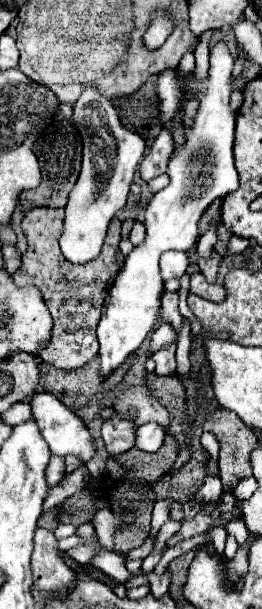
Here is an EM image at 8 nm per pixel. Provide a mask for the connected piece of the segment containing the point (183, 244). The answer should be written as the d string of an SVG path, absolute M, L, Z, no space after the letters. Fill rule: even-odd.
M219 40L217 44L213 44L209 52L209 64L211 66L205 80L197 80L195 74L187 74L185 78L181 78L177 68L161 70L157 74L157 96L159 96L157 122L161 128L167 128L172 133L175 121L183 122L185 112L181 110L182 103L187 104L191 98L197 98L199 106L193 120L193 128L190 132L185 131L187 144L181 150L175 148L167 164L165 174L169 176L169 186L153 194L151 202L145 208L143 224L145 224L147 236L125 258L123 268L115 276L115 282L105 298L103 316L97 326L103 378L107 378L117 366L121 366L129 358L129 354L133 354L149 336L149 332L155 328L155 322L161 310L161 296L165 292L165 280L161 278L161 270L159 270L161 254L167 250L181 250L181 252L193 250L199 240L199 220L205 214L205 210L217 198L223 198L229 192L235 192L239 188L239 176L233 164L237 112L233 112L229 106L229 96L233 92L231 72L233 72L235 60L225 40ZM199 148L205 148L205 162L209 162L209 168L211 168L211 174L207 176L201 188L197 186L193 178L193 162L197 162L199 158Z

